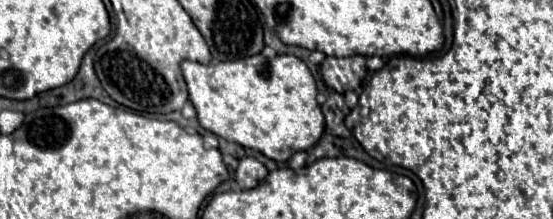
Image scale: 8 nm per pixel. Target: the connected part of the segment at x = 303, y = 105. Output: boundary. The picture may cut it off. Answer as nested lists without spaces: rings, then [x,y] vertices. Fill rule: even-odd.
[[[253,55],[225,63],[212,63],[212,57],[209,63],[185,59],[179,67],[181,75],[187,81],[189,99],[197,109],[197,119],[201,127],[215,133],[217,137],[255,149],[277,163],[285,163],[293,153],[313,147],[323,135],[325,119],[315,99],[317,97],[315,81],[307,65],[295,55],[277,55],[271,59],[265,59],[263,55]]]

